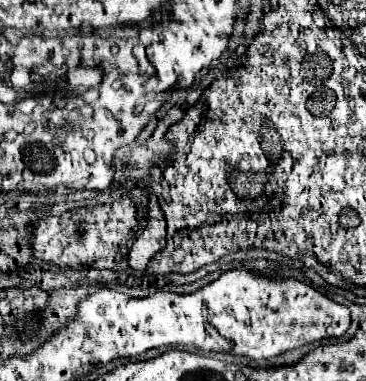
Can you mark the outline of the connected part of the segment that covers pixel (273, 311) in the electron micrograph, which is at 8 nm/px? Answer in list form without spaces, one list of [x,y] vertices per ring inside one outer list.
[[[240,266],[224,272],[218,280],[198,290],[210,310],[210,324],[224,338],[234,342],[230,354],[248,356],[254,360],[272,358],[286,350],[318,342],[324,338],[340,338],[350,326],[350,310],[322,296],[312,286],[296,278],[260,276],[250,268]]]

